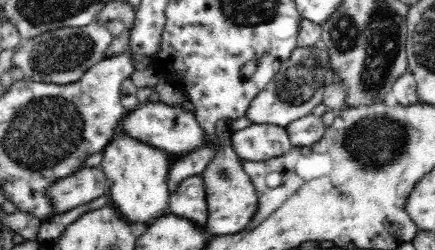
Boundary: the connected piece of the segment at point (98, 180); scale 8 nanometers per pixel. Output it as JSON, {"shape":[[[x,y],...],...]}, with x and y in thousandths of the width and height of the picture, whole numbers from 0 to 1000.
{"shape":[[[186,668],[113,740],[101,776],[126,856],[205,816],[248,780],[251,724],[232,672]]]}

